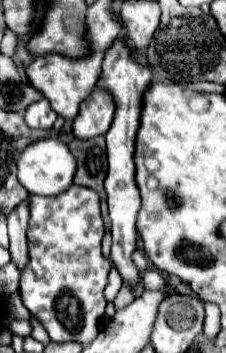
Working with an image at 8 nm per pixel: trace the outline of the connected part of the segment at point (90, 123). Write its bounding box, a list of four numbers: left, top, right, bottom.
[73,89,115,139]

